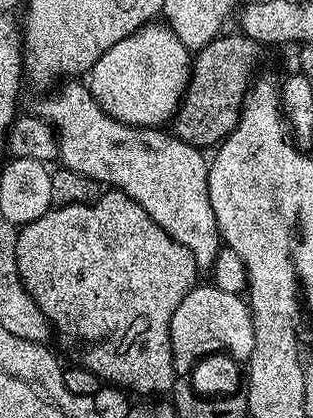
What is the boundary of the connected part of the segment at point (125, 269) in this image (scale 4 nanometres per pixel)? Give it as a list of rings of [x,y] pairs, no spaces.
[[[107,189],[92,203],[65,205],[64,207],[52,206],[50,211],[37,217],[37,221],[22,224],[17,231],[17,269],[25,289],[31,294],[33,301],[37,301],[41,313],[45,313],[52,328],[58,334],[60,331],[61,334],[68,335],[69,338],[79,342],[79,351],[83,354],[82,366],[97,373],[104,384],[122,387],[131,393],[140,391],[145,395],[143,397],[155,397],[158,396],[155,395],[158,391],[170,392],[174,388],[177,376],[171,352],[171,318],[173,313],[177,313],[177,305],[181,305],[183,298],[197,286],[195,255],[175,239],[170,239],[165,229],[161,229],[161,225],[157,225],[157,221],[153,221],[149,213],[145,213],[145,209],[137,205],[137,201],[133,201],[133,197],[129,197],[123,191]]]

